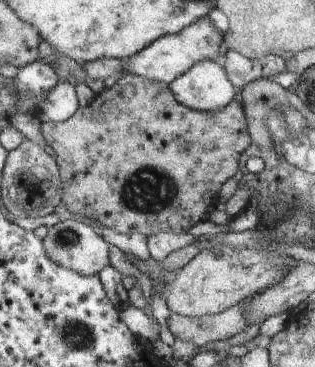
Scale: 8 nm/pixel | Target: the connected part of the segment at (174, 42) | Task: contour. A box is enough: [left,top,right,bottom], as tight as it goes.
[123,17,224,83]

